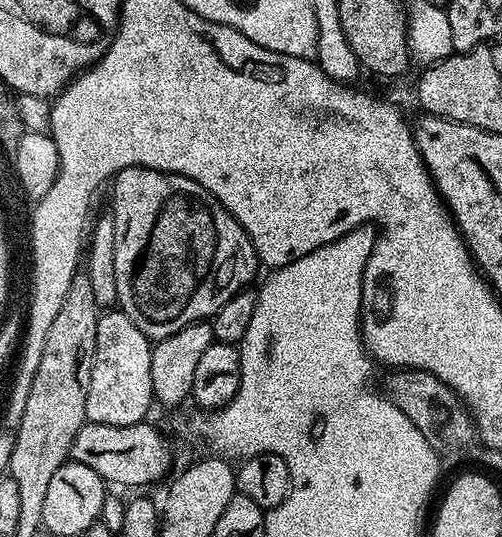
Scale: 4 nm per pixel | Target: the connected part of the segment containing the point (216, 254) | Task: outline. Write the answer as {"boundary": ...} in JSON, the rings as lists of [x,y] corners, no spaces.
{"boundary":[[[135,165],[121,169],[111,185],[112,209],[110,209],[110,216],[114,219],[114,275],[118,278],[118,305],[124,314],[136,324],[138,331],[142,331],[153,342],[174,335],[174,331],[182,331],[182,327],[192,325],[195,321],[208,321],[223,305],[230,303],[230,299],[234,299],[234,295],[238,295],[253,284],[252,280],[256,277],[256,269],[258,270],[254,243],[248,238],[244,228],[228,214],[226,207],[222,207],[222,203],[218,203],[218,199],[214,199],[214,195],[210,195],[210,191],[206,191],[201,185],[194,183],[194,179],[186,179],[177,173],[163,173],[157,169],[143,169]]]}

